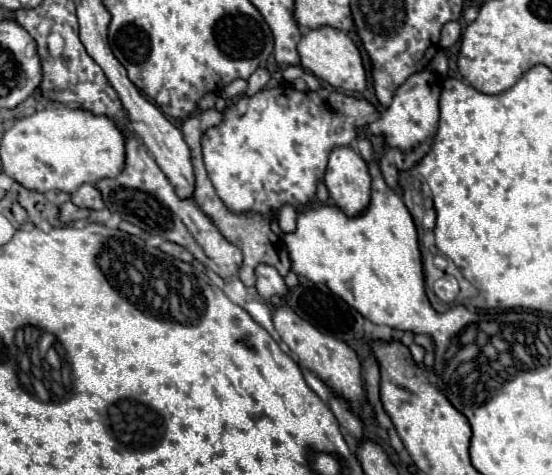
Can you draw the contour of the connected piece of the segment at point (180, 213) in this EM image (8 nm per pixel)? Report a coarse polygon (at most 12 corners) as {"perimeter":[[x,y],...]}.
{"perimeter":[[127,138],[125,170],[97,188],[123,220],[185,246],[221,278],[243,254]]}

